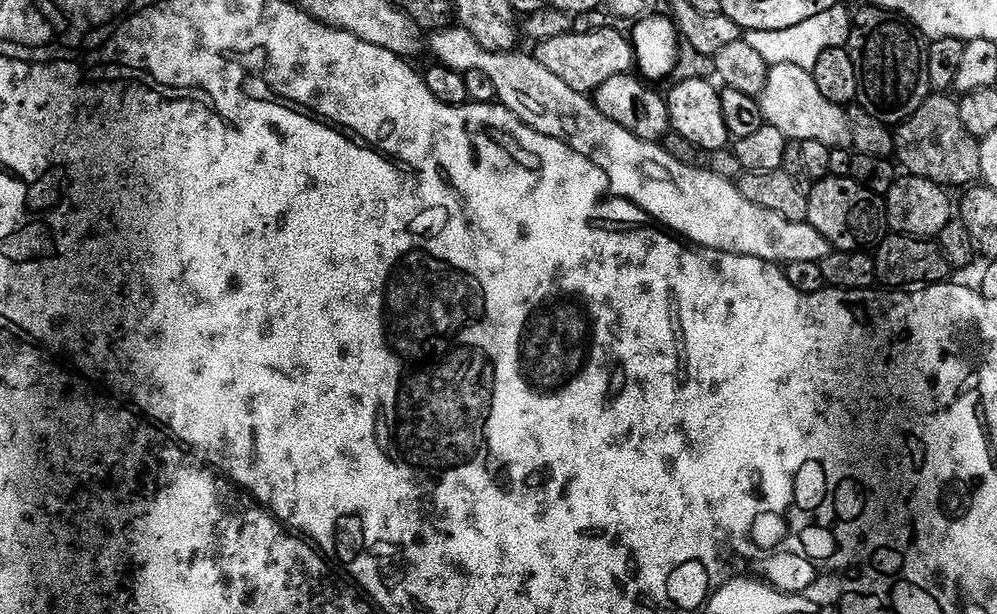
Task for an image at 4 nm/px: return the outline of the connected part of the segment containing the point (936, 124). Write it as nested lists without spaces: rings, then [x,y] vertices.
[[[929,95],[913,116],[900,121],[894,132],[894,156],[899,167],[905,173],[941,186],[953,184],[963,189],[981,179],[980,146],[981,141],[962,126],[959,103],[948,96]]]

